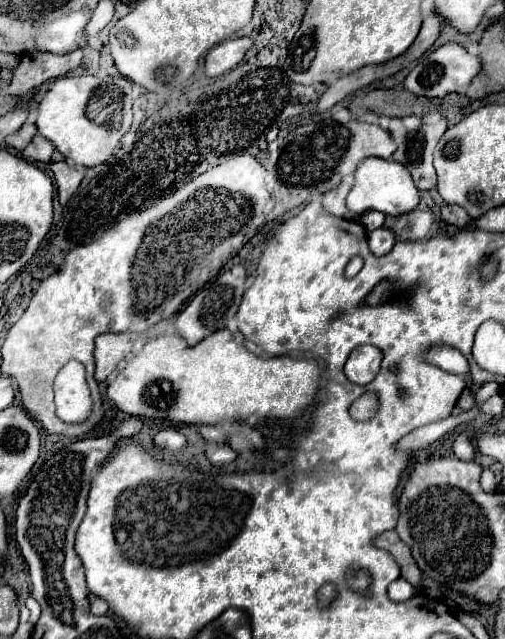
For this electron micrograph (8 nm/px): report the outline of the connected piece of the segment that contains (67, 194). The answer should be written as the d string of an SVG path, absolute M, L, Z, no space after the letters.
M66 161L50 163L50 169L52 169L56 185L58 185L58 201L60 201L60 205L66 205L82 181L82 171Z

